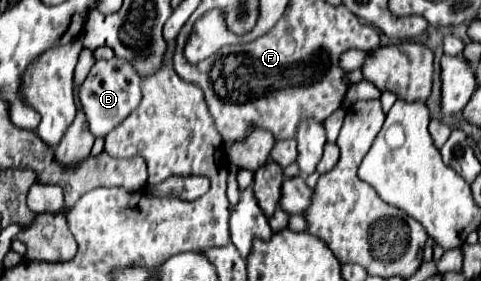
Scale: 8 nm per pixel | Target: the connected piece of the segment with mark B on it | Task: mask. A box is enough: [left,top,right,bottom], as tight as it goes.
[80,57,140,137]

